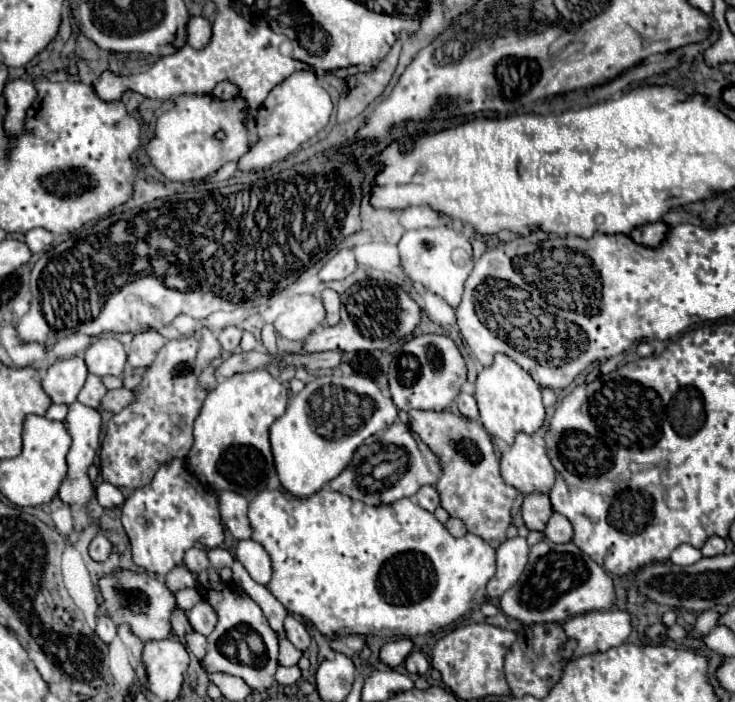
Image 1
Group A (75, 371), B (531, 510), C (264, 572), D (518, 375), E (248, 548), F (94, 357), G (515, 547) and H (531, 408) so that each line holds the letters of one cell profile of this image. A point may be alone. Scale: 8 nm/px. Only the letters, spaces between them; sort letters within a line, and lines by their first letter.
A
B
C E
D H
F
G

